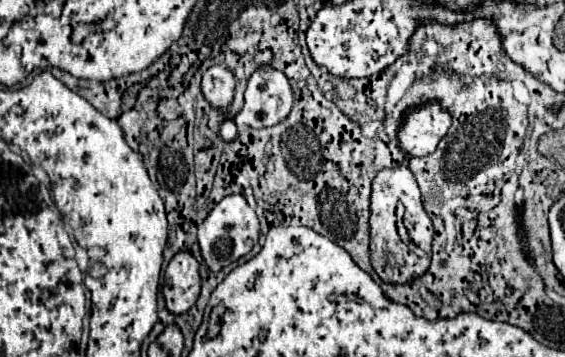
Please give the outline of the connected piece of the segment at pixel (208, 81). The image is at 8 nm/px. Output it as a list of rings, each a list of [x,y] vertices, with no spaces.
[[[213,65],[203,73],[203,83],[201,83],[203,95],[209,103],[215,107],[221,107],[227,111],[227,107],[233,101],[233,89],[235,89],[235,77],[233,73],[227,71],[223,65]]]

